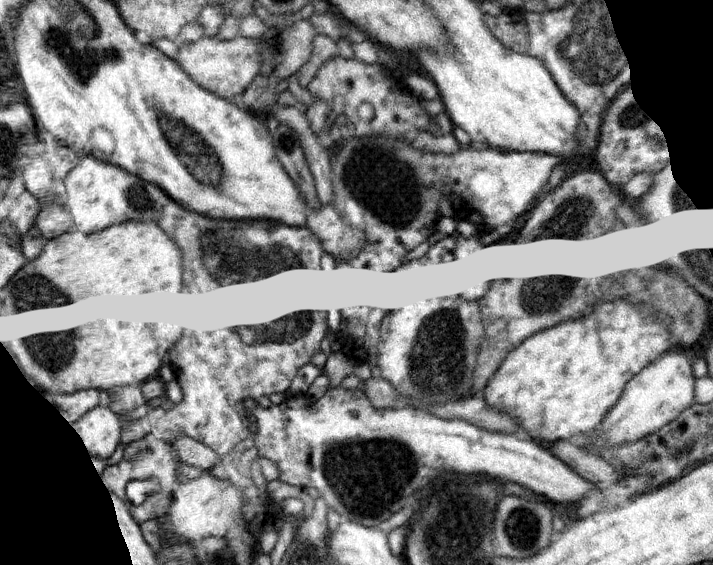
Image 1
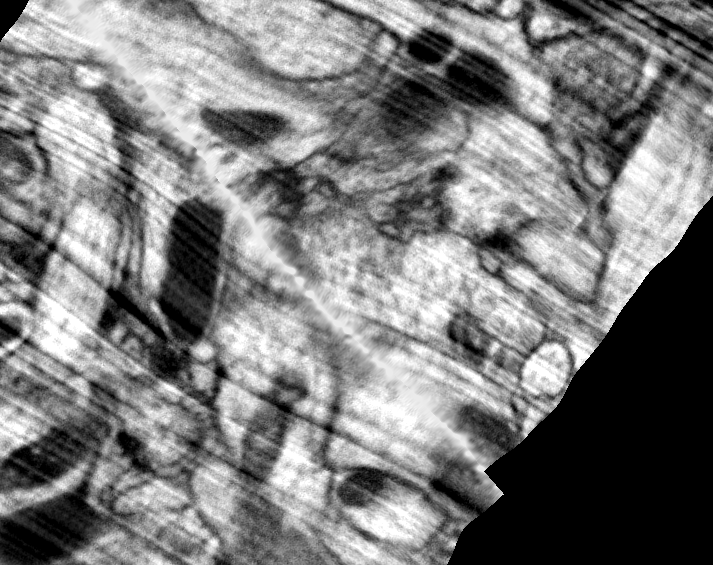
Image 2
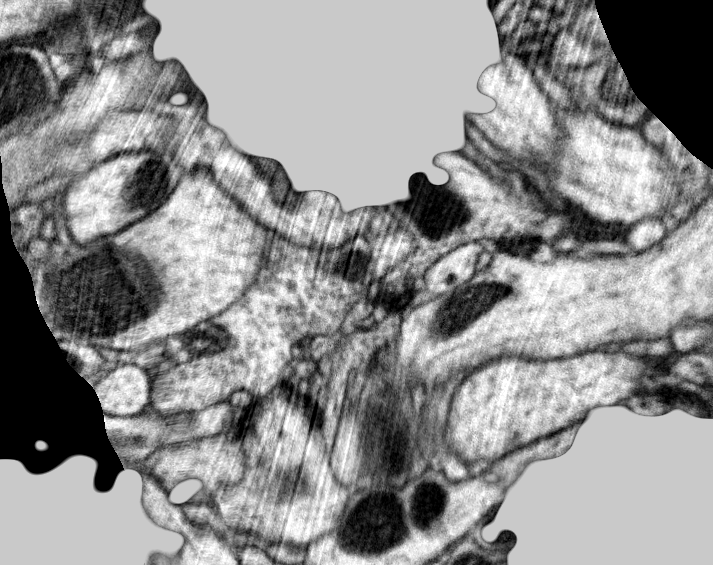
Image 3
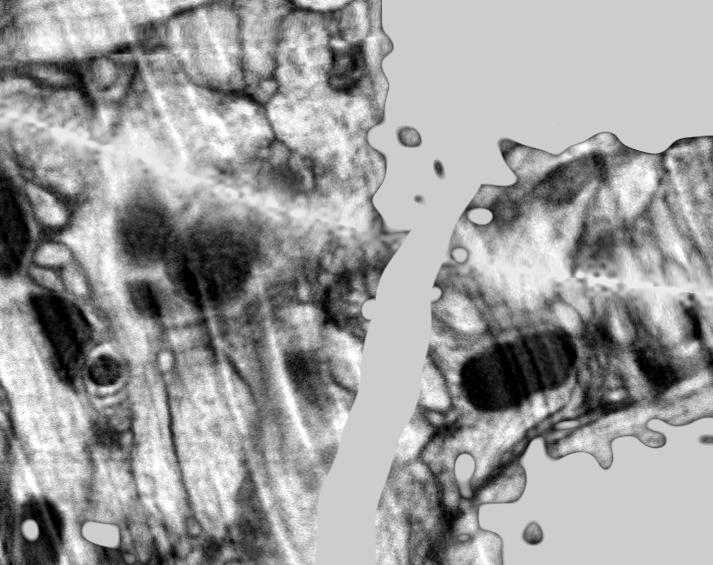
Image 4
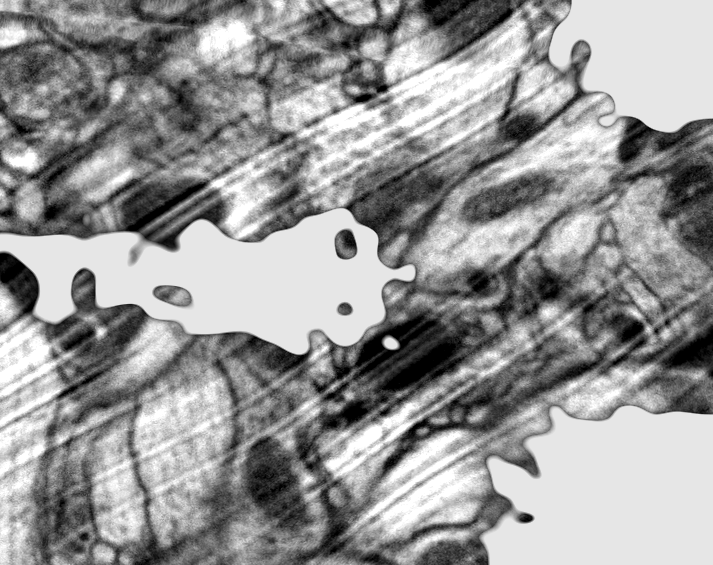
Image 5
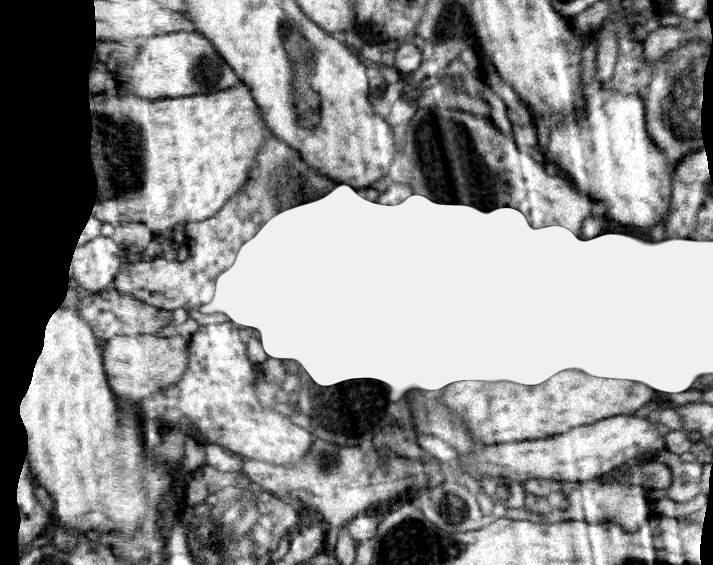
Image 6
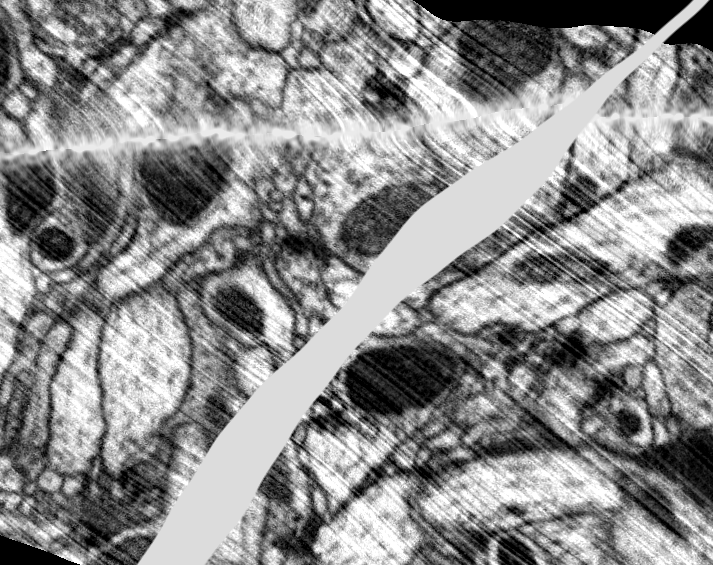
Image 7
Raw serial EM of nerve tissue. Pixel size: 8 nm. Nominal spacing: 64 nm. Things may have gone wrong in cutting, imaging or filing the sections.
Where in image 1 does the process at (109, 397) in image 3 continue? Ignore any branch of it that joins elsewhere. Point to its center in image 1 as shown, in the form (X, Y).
(98, 432)

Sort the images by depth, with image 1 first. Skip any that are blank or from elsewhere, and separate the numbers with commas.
1, 5, 7, 6, 4, 2, 3

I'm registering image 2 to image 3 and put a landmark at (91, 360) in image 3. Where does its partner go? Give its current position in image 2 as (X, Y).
(533, 420)

